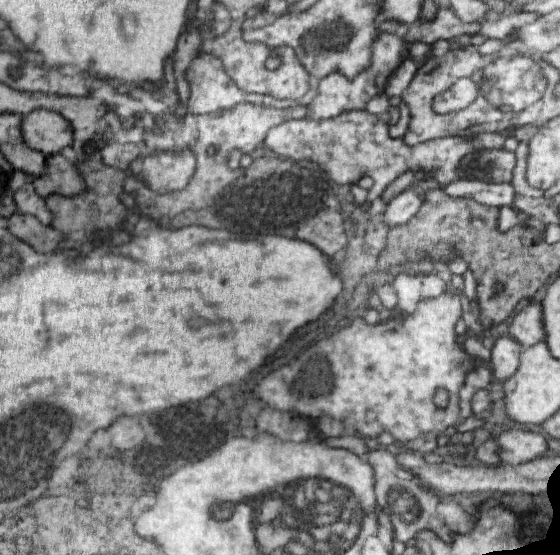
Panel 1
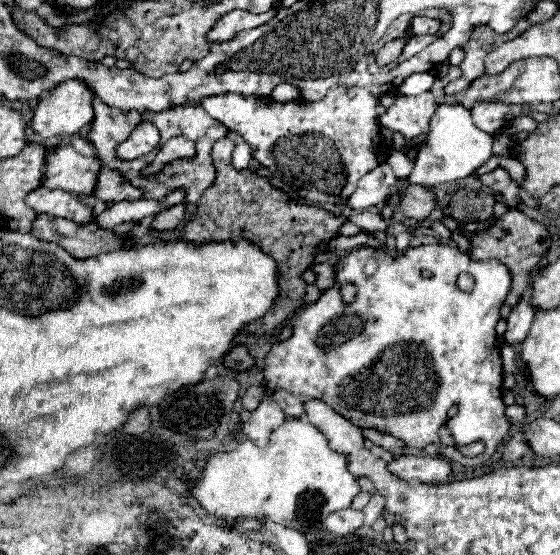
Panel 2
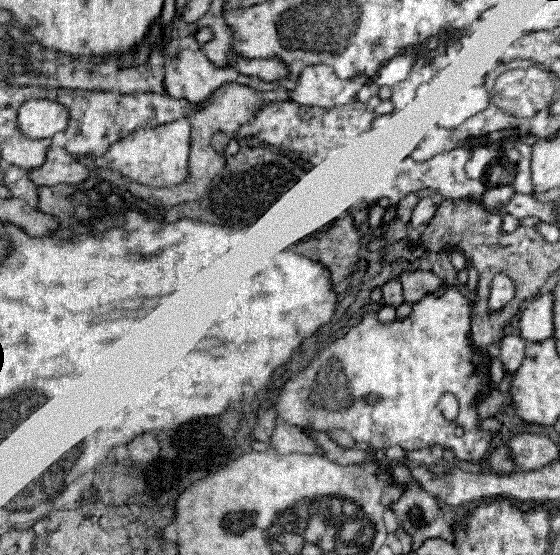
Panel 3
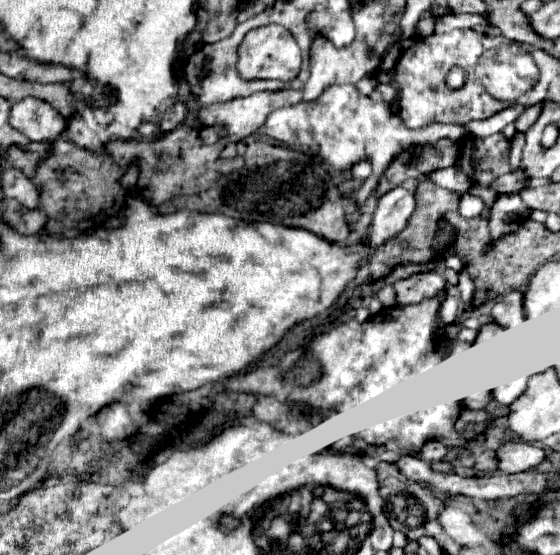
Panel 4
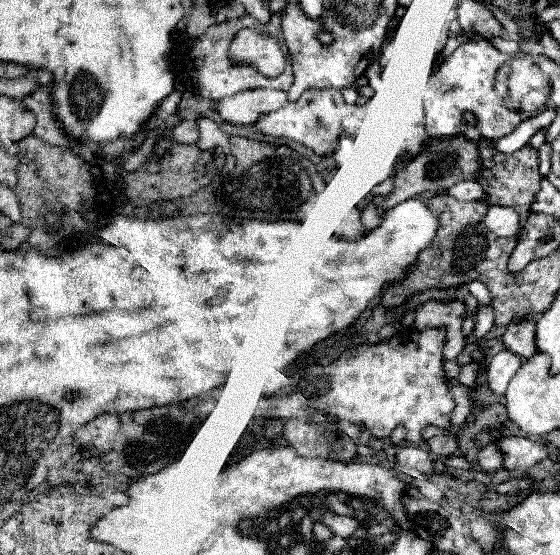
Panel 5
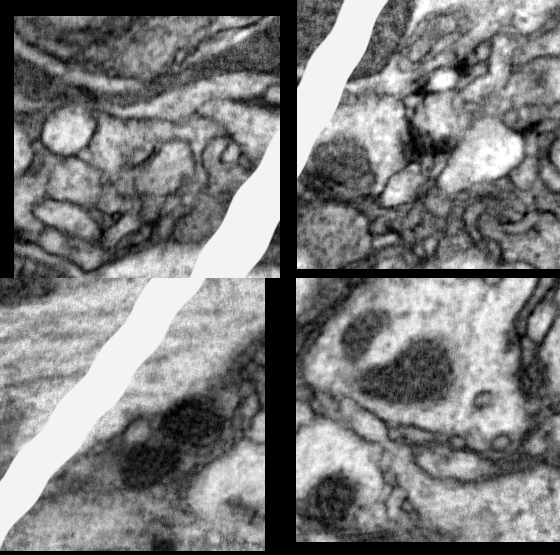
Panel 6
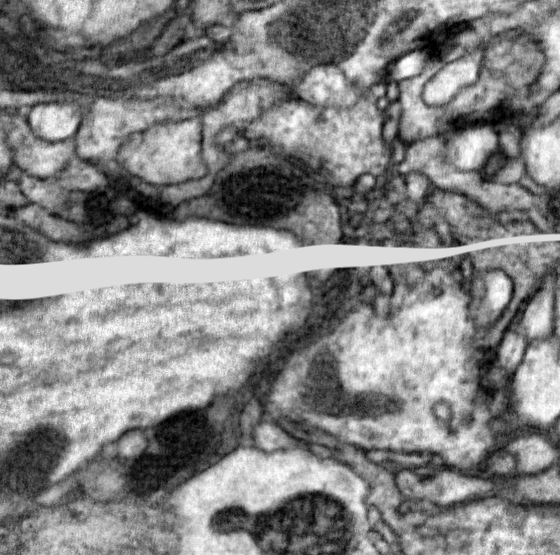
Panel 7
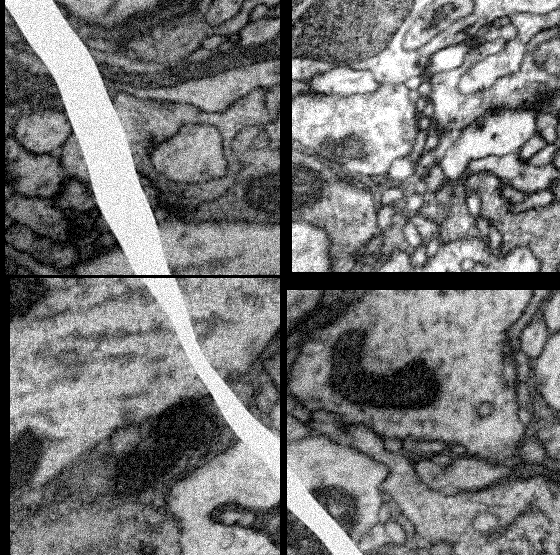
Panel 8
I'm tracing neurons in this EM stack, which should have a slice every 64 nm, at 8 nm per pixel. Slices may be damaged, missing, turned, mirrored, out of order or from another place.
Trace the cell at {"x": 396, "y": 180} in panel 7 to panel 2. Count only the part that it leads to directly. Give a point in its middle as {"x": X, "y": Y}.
{"x": 417, "y": 204}

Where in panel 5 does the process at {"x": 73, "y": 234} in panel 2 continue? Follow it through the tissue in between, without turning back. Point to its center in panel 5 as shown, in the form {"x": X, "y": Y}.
{"x": 10, "y": 236}

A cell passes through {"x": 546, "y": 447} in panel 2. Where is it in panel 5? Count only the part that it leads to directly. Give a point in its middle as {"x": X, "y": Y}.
{"x": 519, "y": 453}

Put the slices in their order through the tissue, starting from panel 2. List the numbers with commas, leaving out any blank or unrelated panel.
2, 6, 8, 7, 3, 1, 4, 5

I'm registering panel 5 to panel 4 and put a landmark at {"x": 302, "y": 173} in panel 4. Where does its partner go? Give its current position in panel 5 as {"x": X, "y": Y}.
{"x": 287, "y": 171}

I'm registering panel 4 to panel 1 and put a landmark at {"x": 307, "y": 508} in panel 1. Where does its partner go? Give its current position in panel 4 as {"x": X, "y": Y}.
{"x": 310, "y": 514}

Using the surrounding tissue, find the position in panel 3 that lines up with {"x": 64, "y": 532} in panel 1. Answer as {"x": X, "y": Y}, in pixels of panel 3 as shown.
{"x": 78, "y": 547}

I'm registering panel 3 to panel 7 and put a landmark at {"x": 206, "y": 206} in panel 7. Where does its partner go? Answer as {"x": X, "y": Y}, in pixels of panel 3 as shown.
{"x": 200, "y": 211}

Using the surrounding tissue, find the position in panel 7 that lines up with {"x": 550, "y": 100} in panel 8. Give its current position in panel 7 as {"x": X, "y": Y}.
{"x": 510, "y": 111}

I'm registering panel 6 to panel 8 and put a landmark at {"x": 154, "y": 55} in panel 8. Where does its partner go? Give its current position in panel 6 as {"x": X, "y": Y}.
{"x": 129, "y": 71}

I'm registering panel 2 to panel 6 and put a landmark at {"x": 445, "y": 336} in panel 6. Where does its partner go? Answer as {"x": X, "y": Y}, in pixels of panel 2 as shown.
{"x": 420, "y": 343}

